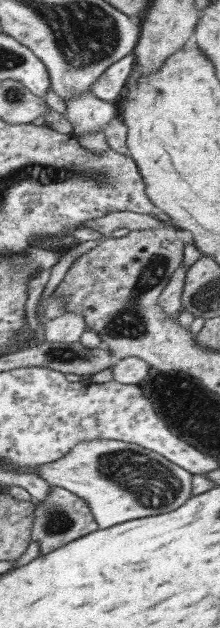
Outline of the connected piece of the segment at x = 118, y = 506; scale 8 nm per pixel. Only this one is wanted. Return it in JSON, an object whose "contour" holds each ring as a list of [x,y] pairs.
{"contour":[[[115,439],[80,442],[66,457],[40,465],[36,474],[48,485],[66,488],[85,499],[98,521],[99,530],[176,511],[193,498],[194,473],[150,448]]]}

